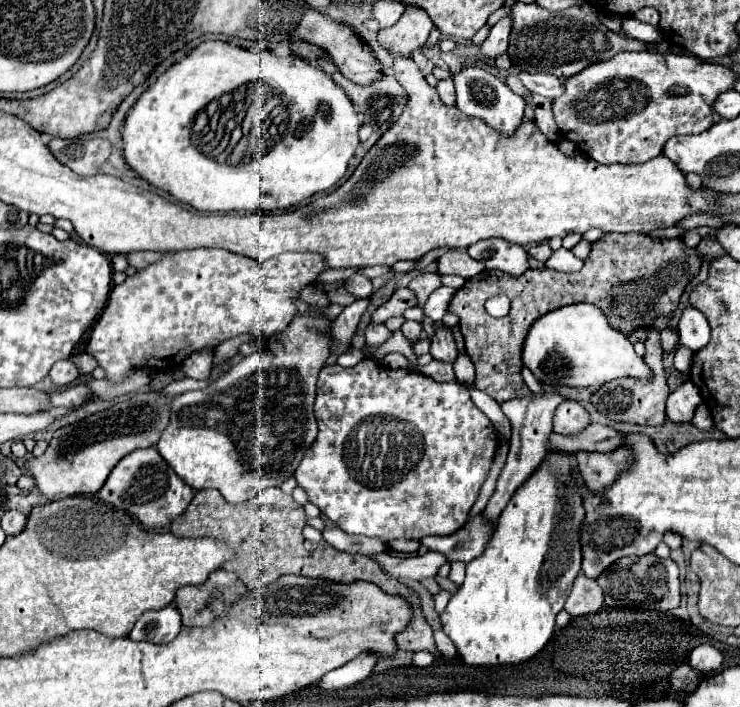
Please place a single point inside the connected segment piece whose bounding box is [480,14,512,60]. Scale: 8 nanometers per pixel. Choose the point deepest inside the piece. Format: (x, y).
(497, 42)

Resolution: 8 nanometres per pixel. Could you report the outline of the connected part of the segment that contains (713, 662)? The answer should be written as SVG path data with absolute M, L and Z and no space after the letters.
M702 644L694 648L690 652L690 656L688 656L690 666L694 670L698 670L698 672L714 672L714 670L718 670L721 667L723 661L724 658L721 652L718 652L710 644Z

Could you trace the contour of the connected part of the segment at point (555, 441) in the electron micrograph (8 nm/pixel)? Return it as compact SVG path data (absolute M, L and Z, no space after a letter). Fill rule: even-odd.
M590 424L582 434L576 436L550 436L550 448L562 450L568 454L576 454L578 450L594 450L594 452L610 452L624 444L626 434L604 424Z

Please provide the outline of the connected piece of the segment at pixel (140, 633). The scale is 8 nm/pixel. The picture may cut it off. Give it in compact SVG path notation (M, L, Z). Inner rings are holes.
M166 606L162 610L144 612L136 620L136 624L128 636L136 642L148 640L154 644L168 644L178 636L180 630L182 630L180 612L174 606Z

